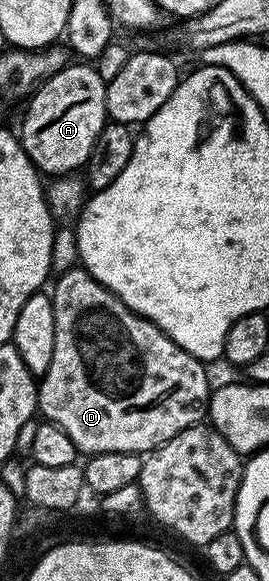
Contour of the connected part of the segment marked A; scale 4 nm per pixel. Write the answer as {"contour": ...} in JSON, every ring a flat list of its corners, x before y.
{"contour":[[83,61,72,62,43,80,25,106,27,112,23,115,21,134,23,148,36,168,43,173,48,171,51,177,78,172,87,162,97,133,101,133,103,124,109,119,107,84,94,66]]}

